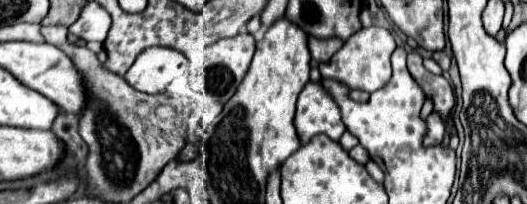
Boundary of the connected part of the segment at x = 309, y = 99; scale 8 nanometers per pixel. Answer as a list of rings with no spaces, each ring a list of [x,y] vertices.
[[[307,82],[297,100],[295,128],[301,142],[309,142],[315,134],[327,134],[333,140],[339,140],[345,132],[341,112],[329,90],[323,82]]]

